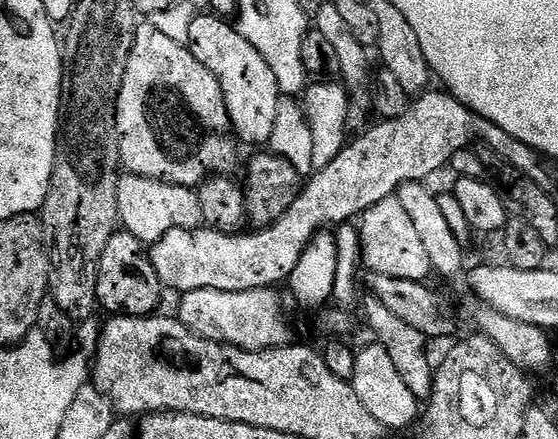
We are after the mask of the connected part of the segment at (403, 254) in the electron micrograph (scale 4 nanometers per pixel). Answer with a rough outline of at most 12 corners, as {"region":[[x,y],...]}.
{"region":[[398,198],[362,213],[378,276],[426,281],[429,254]]}

